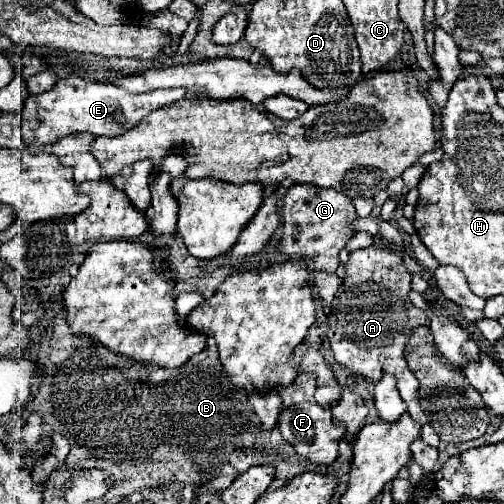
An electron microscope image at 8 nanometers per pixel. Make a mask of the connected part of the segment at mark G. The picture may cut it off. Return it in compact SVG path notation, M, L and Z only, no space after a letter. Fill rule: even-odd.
M295 184L287 190L283 198L283 240L279 250L291 258L305 260L313 270L323 270L333 274L339 266L339 252L345 248L347 240L353 236L351 222L357 212L351 198L333 190L319 188L313 184Z

